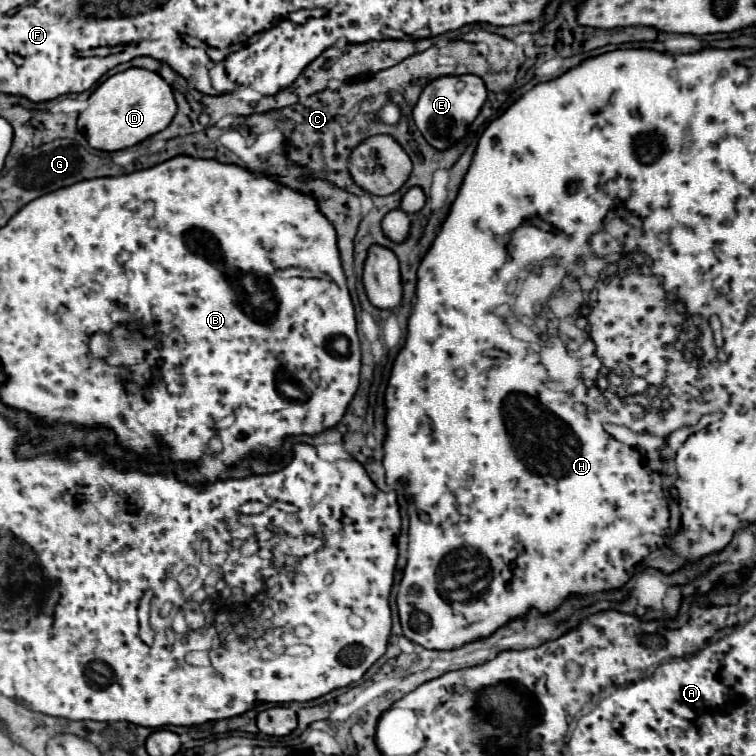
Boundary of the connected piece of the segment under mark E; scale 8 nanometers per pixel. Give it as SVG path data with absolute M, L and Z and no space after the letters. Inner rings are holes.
M465 74L465 82L459 76L441 76L425 86L419 102L413 108L413 120L423 134L423 138L437 150L447 150L457 144L465 134L469 124L477 118L481 106L487 100L487 88L479 76ZM463 84L459 90L457 86Z

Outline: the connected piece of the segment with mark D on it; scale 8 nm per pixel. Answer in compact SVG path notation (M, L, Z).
M129 68L109 76L87 100L87 110L79 114L79 130L95 150L113 152L135 146L145 138L167 128L177 112L171 86L157 74L145 68Z

